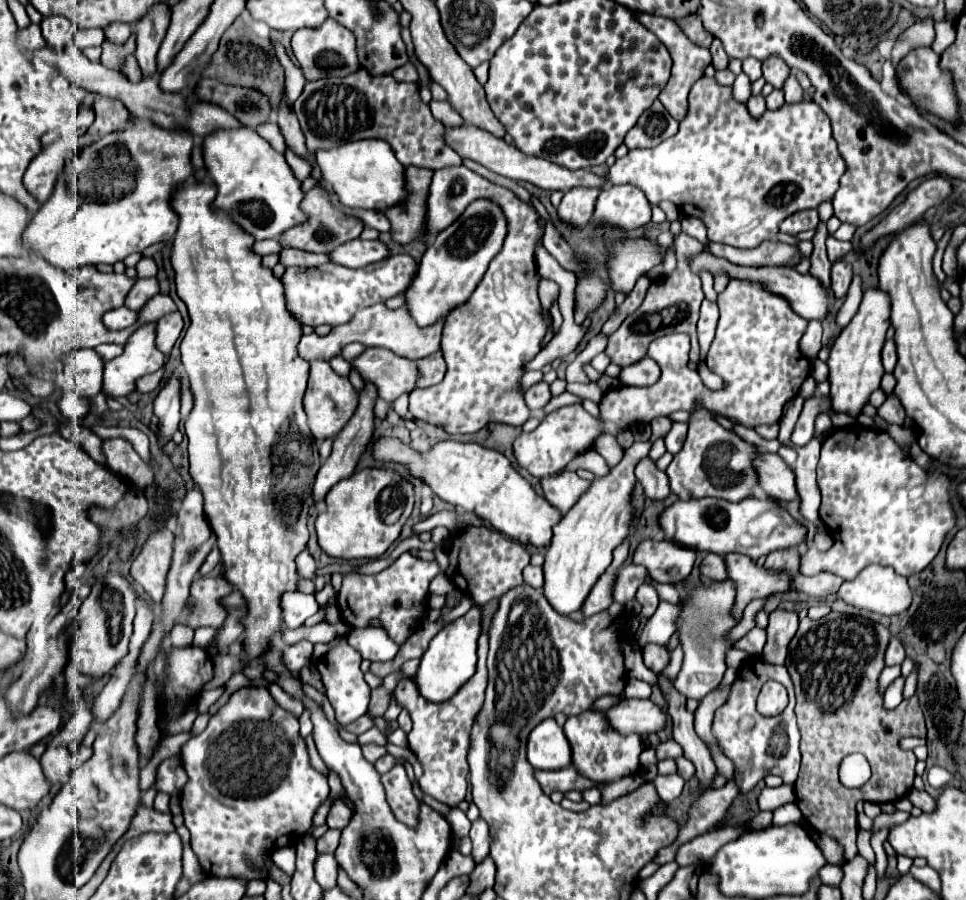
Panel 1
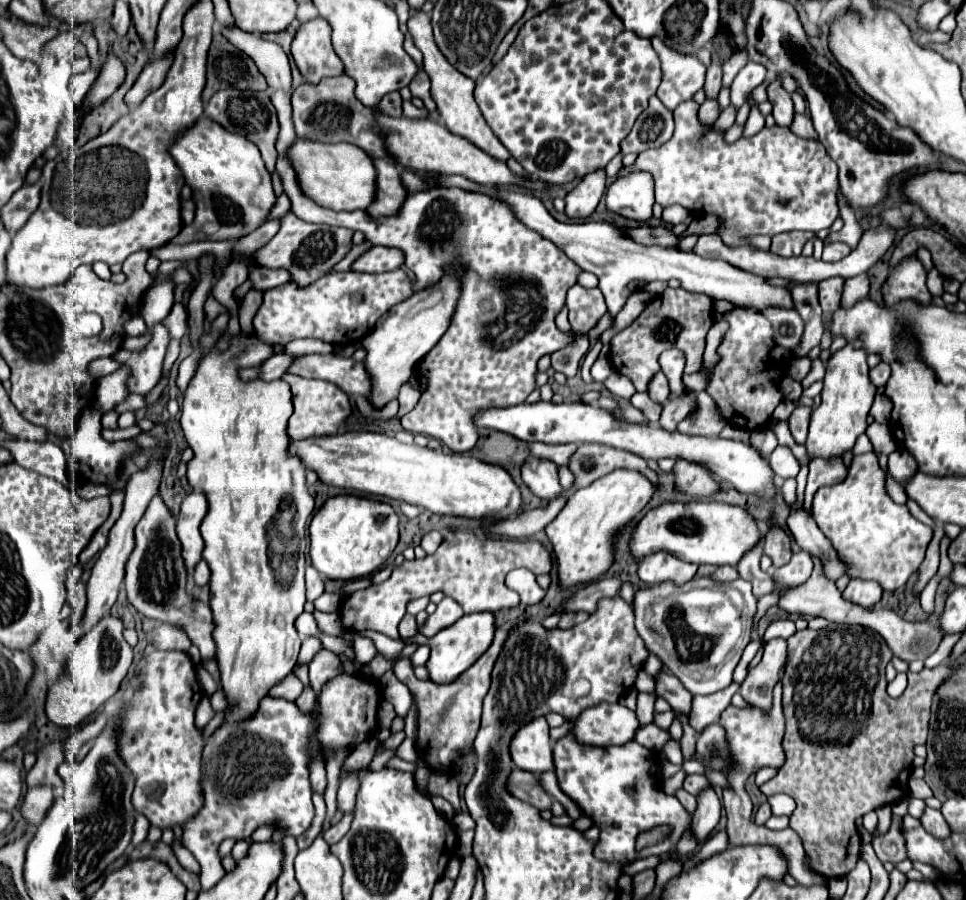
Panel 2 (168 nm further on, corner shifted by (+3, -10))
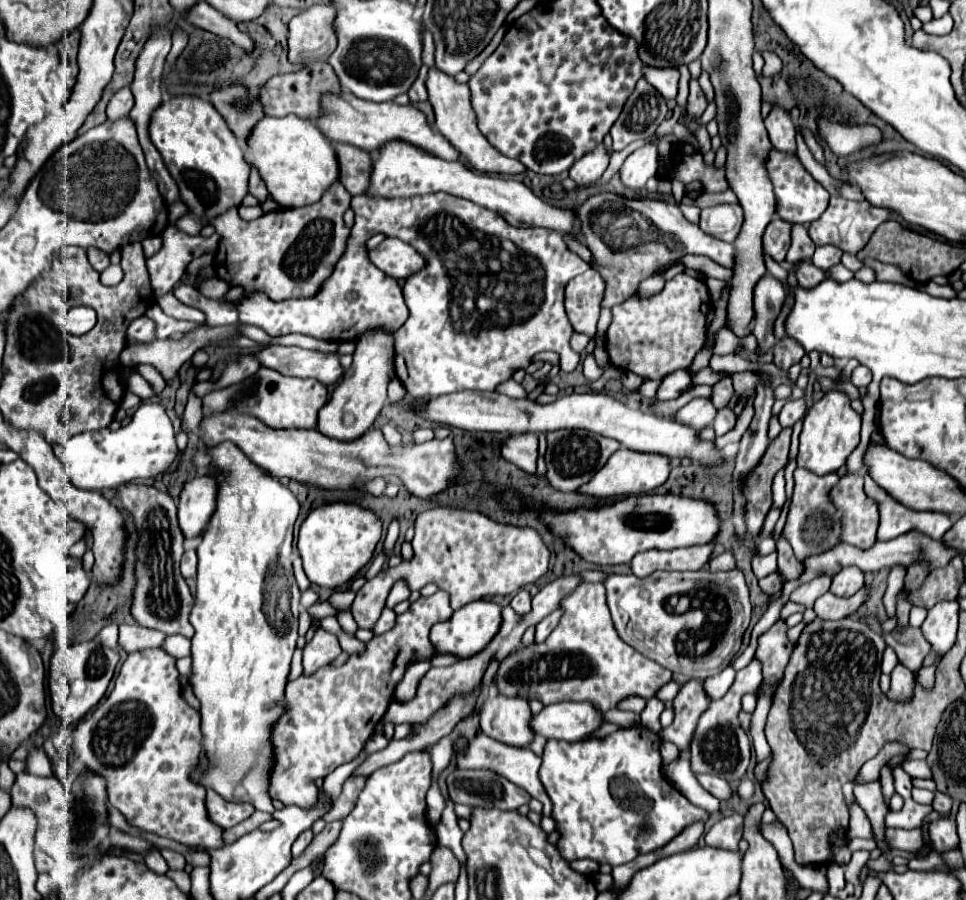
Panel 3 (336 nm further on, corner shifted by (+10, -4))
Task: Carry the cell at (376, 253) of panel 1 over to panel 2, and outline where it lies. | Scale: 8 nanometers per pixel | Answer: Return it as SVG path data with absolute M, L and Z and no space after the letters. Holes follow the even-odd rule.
M373 246L369 252L365 252L357 262L353 262L355 272L389 272L399 270L405 264L405 254L399 248L387 248L387 246Z

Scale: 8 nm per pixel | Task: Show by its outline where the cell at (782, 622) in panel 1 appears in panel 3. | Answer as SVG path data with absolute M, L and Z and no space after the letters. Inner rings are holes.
M752 658L752 662L736 672L736 680L726 692L724 698L714 700L710 708L700 716L698 726L694 730L696 738L690 742L690 768L692 772L704 772L704 774L714 774L722 776L726 782L738 782L750 762L750 742L748 734L740 728L738 722L738 712L740 712L740 698L744 694L756 693L762 684L762 664L758 664L758 658Z

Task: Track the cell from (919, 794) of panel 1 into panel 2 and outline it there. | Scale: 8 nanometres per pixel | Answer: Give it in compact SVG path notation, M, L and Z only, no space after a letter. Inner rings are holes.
M927 808L925 814L921 816L921 822L923 822L923 828L935 836L935 838L949 838L949 826L943 818L943 814L939 810L933 810L933 808Z

